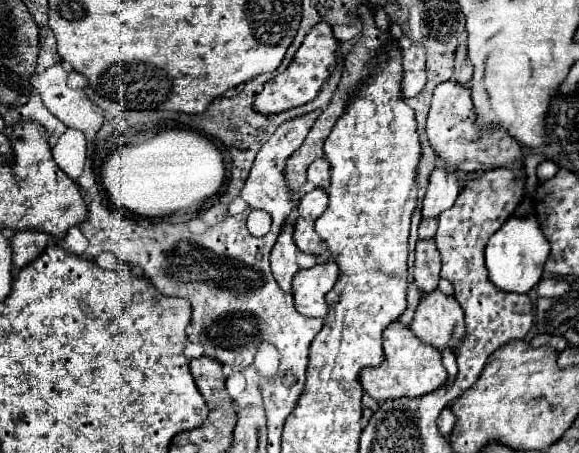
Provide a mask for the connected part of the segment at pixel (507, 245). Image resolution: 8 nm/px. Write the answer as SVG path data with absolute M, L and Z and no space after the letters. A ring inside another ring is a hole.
M531 213L531 217L511 217L487 243L485 265L489 271L489 279L503 291L527 293L541 281L547 253L549 241L543 237L535 215Z

